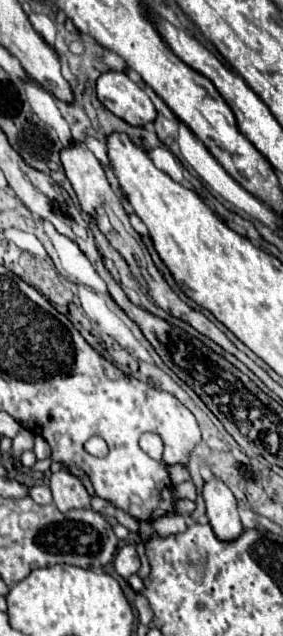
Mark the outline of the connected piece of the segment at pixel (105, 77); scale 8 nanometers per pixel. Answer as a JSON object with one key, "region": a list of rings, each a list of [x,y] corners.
{"region":[[[125,72],[101,74],[97,80],[97,96],[107,110],[131,126],[145,126],[157,118],[151,98]]]}

